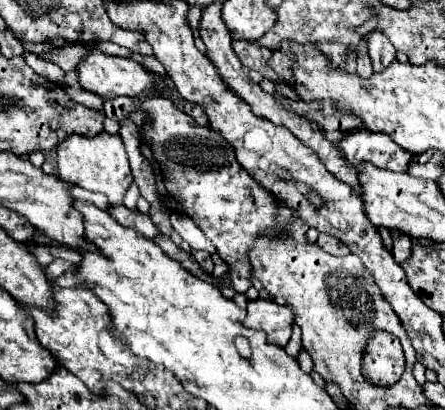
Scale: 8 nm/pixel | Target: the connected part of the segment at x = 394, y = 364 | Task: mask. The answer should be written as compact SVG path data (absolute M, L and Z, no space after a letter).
M375 332L367 342L365 358L363 358L363 374L371 378L371 382L379 384L395 384L405 370L403 348L393 334Z

